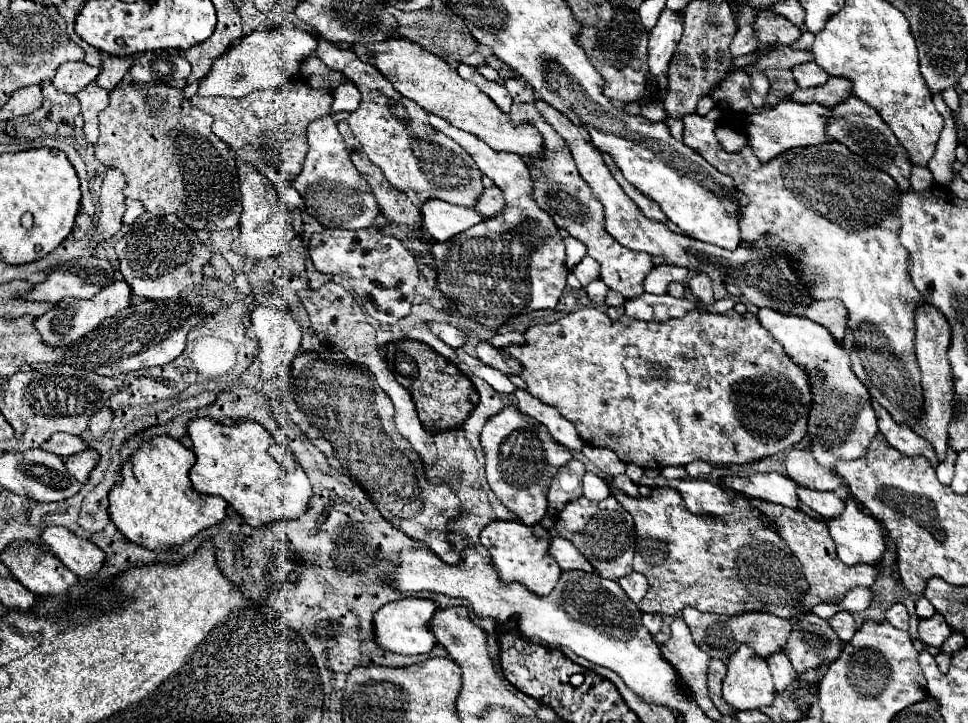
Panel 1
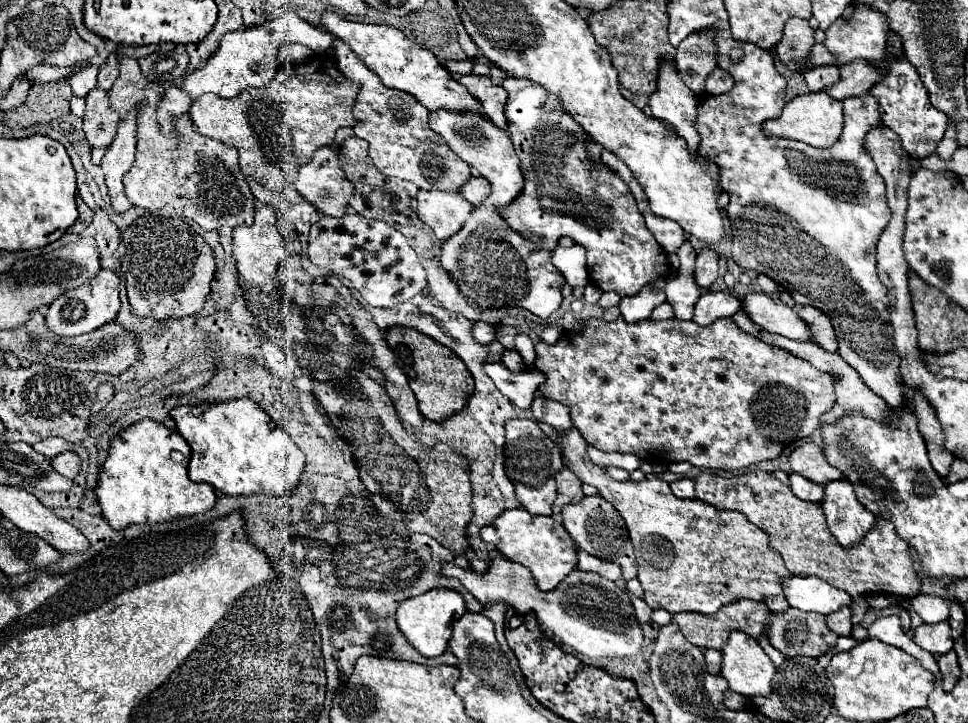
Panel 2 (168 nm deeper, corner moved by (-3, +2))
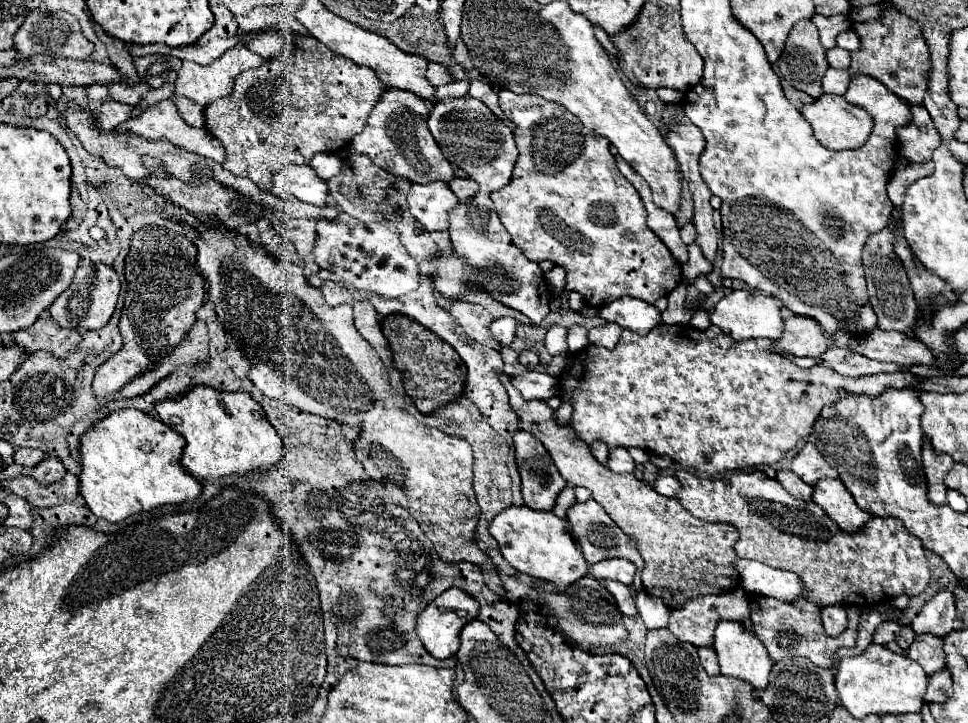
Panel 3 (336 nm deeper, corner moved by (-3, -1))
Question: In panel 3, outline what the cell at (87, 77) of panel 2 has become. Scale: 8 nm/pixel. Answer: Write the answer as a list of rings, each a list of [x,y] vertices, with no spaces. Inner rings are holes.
[[[92,84],[92,86],[88,86],[86,94],[88,94],[90,100],[96,100],[96,102],[106,102],[106,100],[110,100],[110,96],[108,96],[108,86],[104,86],[104,84]]]

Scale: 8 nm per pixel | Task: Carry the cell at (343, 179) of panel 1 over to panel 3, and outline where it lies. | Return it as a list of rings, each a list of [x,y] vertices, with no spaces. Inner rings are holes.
[[[286,166],[274,174],[270,192],[276,196],[280,196],[280,192],[290,192],[306,204],[324,206],[328,196],[328,184],[316,178],[310,166]]]

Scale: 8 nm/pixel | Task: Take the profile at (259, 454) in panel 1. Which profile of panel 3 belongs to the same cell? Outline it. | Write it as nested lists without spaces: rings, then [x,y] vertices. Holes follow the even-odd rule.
[[[192,386],[184,396],[158,402],[154,410],[166,426],[184,436],[186,446],[180,462],[198,480],[268,470],[282,460],[282,440],[266,420],[262,406],[248,392],[222,392],[210,386]]]

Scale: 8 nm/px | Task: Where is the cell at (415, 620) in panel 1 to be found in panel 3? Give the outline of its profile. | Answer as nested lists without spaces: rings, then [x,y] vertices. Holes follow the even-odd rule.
[[[450,588],[442,596],[438,596],[432,604],[426,606],[424,612],[418,616],[418,626],[416,632],[424,644],[424,648],[434,656],[434,658],[450,658],[458,652],[460,648],[460,630],[474,618],[478,618],[480,604],[474,600],[470,594],[466,594],[462,588]]]

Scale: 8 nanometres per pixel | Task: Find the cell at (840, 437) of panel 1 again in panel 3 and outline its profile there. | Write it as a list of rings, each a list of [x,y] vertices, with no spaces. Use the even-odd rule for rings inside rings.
[[[730,290],[710,312],[710,322],[718,326],[724,334],[732,336],[734,342],[748,340],[748,338],[768,338],[776,340],[782,334],[782,316],[780,316],[780,302],[772,296],[754,292],[754,290]]]

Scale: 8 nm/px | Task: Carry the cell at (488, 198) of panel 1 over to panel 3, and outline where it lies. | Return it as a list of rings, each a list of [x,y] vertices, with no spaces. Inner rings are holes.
[[[452,178],[448,182],[448,186],[452,188],[452,192],[460,198],[460,200],[466,200],[466,198],[472,198],[474,192],[478,190],[478,184],[470,178]]]

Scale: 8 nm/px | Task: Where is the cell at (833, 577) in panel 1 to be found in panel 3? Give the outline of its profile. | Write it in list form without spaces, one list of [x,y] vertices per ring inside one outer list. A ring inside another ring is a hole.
[[[678,468],[674,476],[680,482],[680,490],[674,496],[688,512],[696,518],[710,524],[732,524],[738,530],[738,542],[734,544],[734,552],[738,558],[758,560],[772,568],[790,570],[800,576],[804,598],[818,606],[856,606],[862,610],[870,610],[878,604],[890,602],[898,594],[916,596],[924,592],[930,582],[928,560],[924,556],[922,542],[910,534],[898,518],[870,518],[856,532],[842,532],[836,522],[832,522],[826,512],[814,504],[792,498],[778,480],[768,478],[764,472],[730,472],[724,476],[694,476],[690,470]]]

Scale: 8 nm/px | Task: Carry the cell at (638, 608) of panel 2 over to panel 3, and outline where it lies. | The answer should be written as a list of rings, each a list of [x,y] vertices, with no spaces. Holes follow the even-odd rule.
[[[600,580],[600,584],[614,596],[618,610],[624,616],[636,616],[638,614],[636,604],[634,604],[634,596],[632,596],[632,592],[630,592],[628,586],[624,586],[620,582],[614,582],[614,580]]]

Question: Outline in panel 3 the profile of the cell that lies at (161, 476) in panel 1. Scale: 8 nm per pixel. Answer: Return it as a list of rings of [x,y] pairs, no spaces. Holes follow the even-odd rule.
[[[136,408],[116,410],[80,436],[80,496],[96,516],[112,524],[160,504],[192,500],[200,496],[202,484],[182,466],[182,446],[184,438],[154,416]],[[144,440],[152,444],[148,454],[138,448]]]

